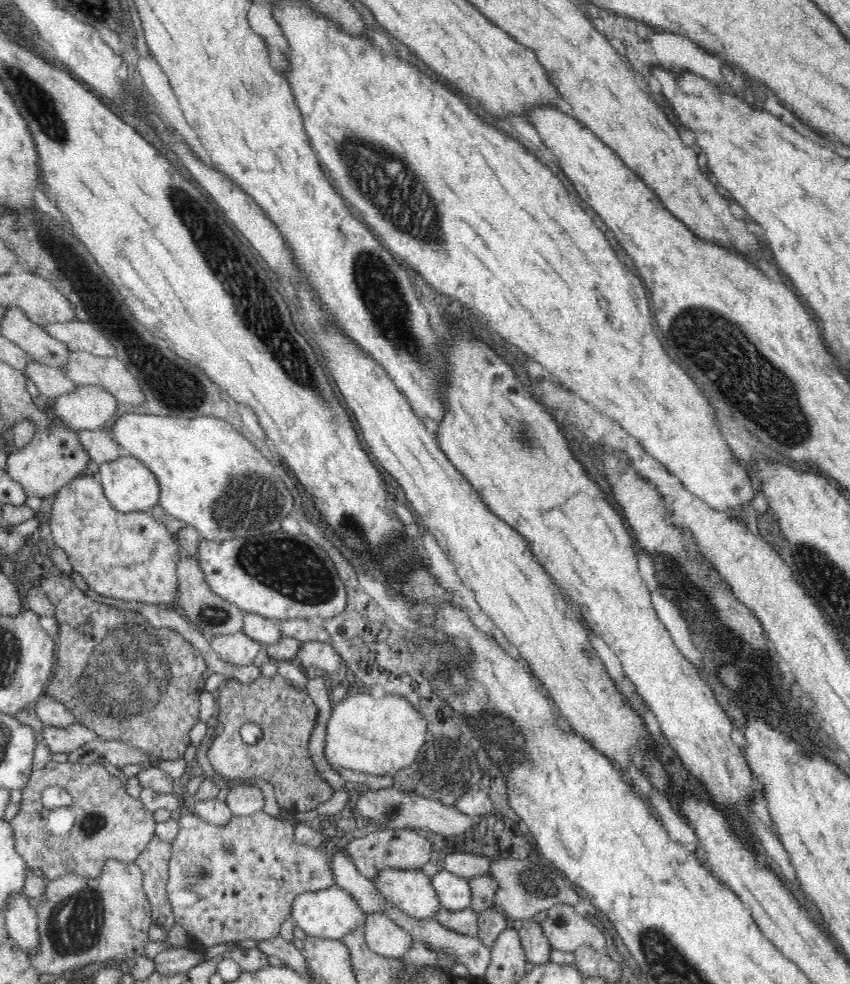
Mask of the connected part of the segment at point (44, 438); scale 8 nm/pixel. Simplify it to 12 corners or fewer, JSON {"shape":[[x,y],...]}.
{"shape":[[77,431],[36,432],[7,455],[27,496],[56,494],[88,468]]}

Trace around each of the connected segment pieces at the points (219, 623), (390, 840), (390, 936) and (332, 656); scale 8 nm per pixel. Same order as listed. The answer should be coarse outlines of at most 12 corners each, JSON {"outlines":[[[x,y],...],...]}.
{"outlines":[[[197,558],[177,566],[176,607],[210,634],[243,630],[243,611],[210,591]],[[380,830],[345,852],[372,883],[380,870],[421,870],[434,849],[427,834]],[[378,911],[366,912],[368,948],[401,958],[413,941]],[[301,642],[294,662],[323,674],[344,665],[328,642]]]}

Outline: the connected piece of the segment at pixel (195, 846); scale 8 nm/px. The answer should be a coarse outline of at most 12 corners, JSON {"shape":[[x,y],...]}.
{"shape":[[258,811],[175,817],[166,892],[199,946],[280,935],[330,850]]}

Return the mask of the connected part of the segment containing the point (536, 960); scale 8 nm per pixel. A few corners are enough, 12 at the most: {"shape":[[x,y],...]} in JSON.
{"shape":[[531,919],[517,930],[525,960],[550,961],[551,946]]}

